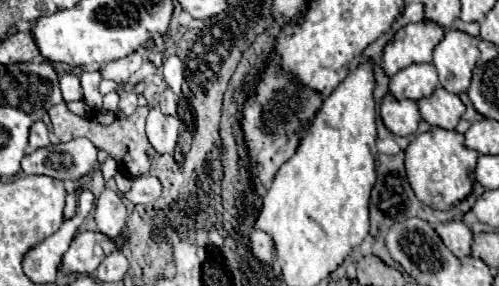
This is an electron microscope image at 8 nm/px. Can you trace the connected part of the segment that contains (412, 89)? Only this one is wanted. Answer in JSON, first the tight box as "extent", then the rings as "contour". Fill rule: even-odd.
{"extent":[388,64,438,100],"contour":[[[410,64],[390,78],[388,90],[396,100],[420,100],[424,96],[430,96],[436,86],[438,76],[432,64]]]}

